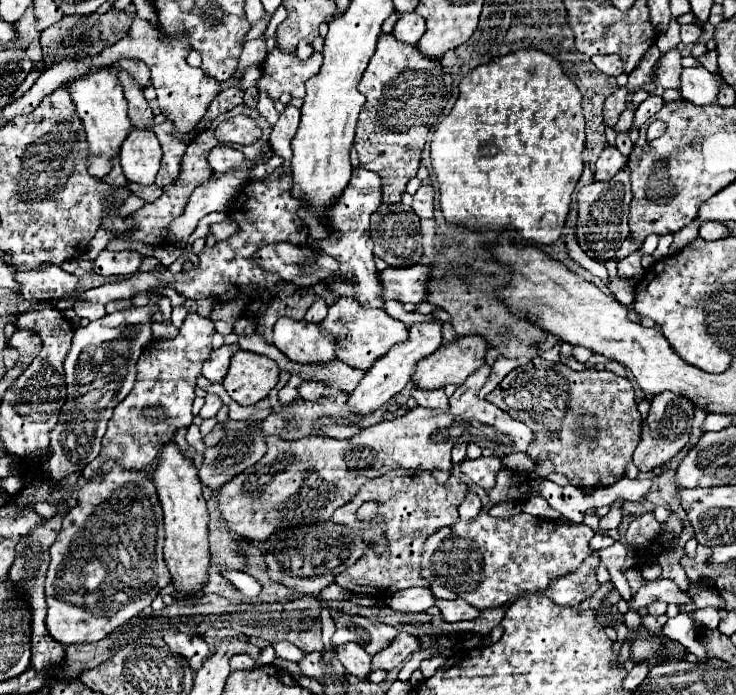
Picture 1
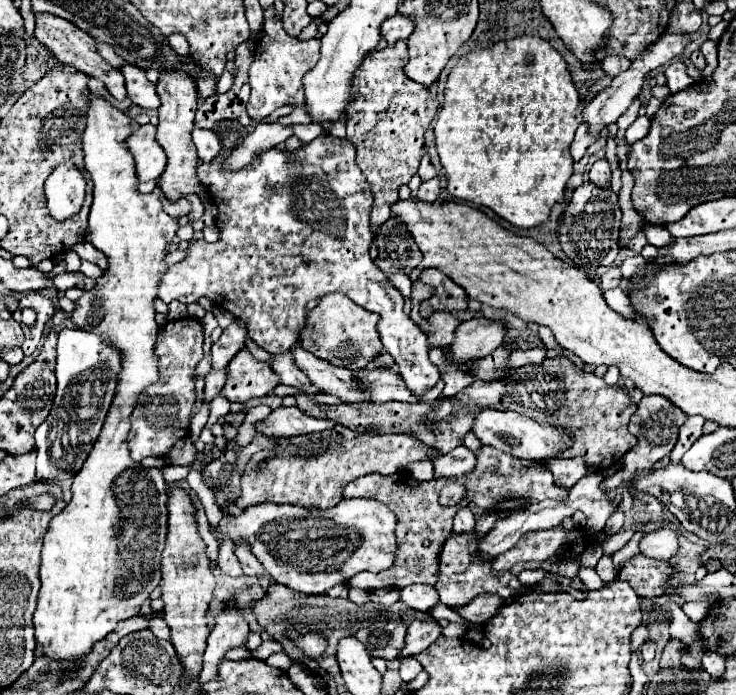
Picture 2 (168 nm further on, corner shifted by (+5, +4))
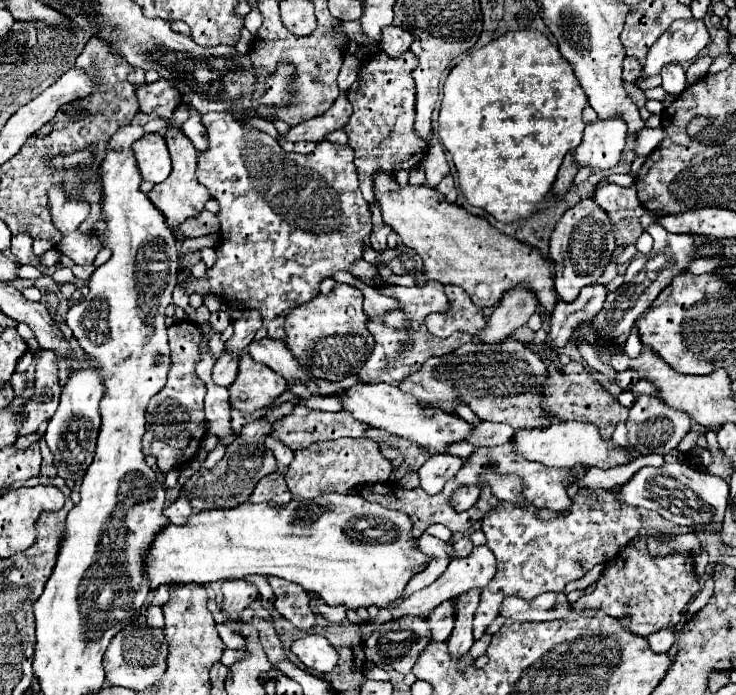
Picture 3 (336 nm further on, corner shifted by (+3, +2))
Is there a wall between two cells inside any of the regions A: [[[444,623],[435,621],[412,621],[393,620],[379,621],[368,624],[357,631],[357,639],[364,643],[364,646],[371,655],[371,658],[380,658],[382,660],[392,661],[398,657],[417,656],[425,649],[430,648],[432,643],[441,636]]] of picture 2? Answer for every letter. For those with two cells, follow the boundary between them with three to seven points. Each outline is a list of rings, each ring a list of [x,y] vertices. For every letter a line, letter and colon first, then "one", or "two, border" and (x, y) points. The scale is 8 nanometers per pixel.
A: two, border (408, 622), (404, 644), (398, 653), (399, 656)

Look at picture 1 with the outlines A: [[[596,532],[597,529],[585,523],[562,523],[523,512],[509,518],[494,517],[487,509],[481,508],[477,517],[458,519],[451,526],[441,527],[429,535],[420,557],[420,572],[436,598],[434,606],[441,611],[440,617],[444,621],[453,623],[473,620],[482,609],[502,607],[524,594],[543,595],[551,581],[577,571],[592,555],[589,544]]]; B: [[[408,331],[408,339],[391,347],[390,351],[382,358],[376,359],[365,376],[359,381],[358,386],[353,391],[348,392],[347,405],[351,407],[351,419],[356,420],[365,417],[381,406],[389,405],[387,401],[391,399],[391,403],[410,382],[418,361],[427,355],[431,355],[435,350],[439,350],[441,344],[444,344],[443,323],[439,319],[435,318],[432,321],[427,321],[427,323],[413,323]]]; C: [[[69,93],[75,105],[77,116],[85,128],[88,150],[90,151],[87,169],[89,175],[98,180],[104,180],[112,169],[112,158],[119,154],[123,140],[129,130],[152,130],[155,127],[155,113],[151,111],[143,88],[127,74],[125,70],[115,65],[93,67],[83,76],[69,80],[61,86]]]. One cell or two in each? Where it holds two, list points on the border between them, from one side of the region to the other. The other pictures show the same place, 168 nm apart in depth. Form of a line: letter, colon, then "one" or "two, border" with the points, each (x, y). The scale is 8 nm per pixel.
A: two, border (436, 599), (462, 598), (479, 610)
B: one
C: two, border (118, 68), (117, 76), (127, 103), (127, 115), (132, 127)

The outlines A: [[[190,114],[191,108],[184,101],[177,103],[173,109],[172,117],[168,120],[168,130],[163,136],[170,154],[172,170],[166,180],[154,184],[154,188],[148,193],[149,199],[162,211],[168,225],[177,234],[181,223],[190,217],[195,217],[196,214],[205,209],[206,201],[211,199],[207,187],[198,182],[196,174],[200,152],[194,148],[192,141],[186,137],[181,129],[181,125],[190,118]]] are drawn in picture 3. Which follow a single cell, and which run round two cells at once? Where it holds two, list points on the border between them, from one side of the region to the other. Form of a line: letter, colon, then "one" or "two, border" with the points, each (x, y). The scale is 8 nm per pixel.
A: one

